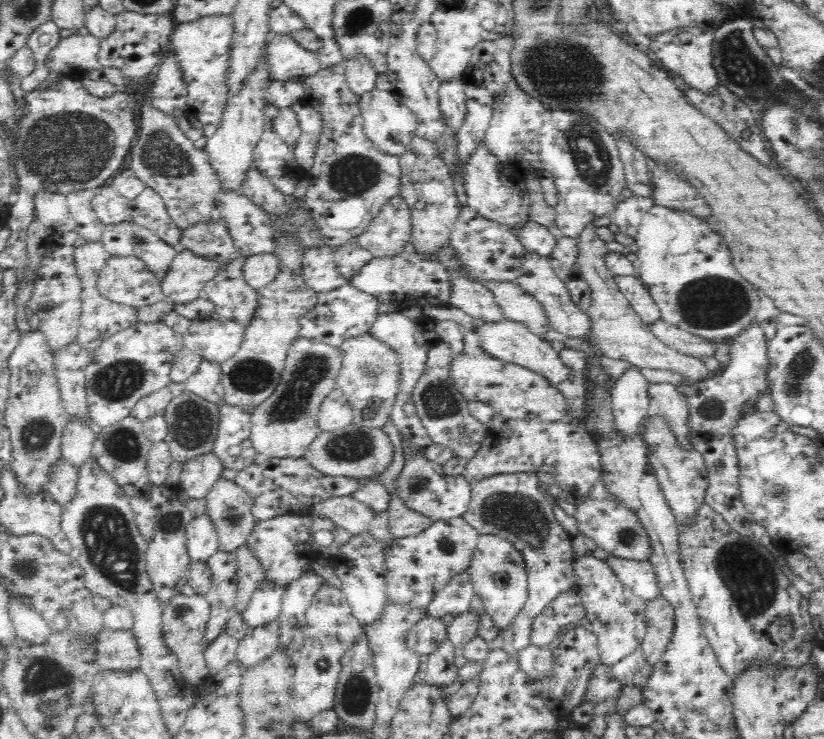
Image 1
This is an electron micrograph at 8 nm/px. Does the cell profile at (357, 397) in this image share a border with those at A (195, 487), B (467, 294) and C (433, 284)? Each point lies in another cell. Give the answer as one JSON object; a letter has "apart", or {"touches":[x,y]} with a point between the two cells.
{"A":"apart","B":"apart","C":"apart"}

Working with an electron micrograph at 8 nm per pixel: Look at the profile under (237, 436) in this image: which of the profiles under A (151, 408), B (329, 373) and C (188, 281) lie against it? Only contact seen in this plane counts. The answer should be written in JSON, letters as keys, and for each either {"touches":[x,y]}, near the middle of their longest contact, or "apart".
{"A":"apart","B":{"touches":[250,431]},"C":"apart"}

